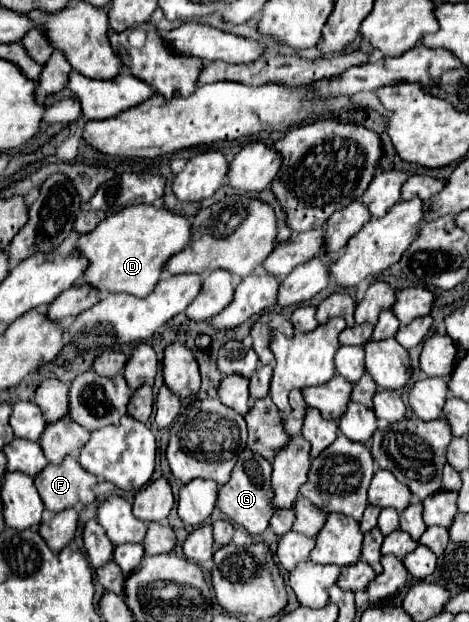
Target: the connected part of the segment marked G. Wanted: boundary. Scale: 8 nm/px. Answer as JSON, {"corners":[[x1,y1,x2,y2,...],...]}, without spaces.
{"corners":[[246,448,240,454,240,460,236,462,236,466,232,470,230,480,218,488,218,504,216,506,228,516,230,522,244,526,250,534,264,532,268,528,268,520,274,512,270,474,272,474,272,464,266,458,262,458,260,454,254,454]]}

